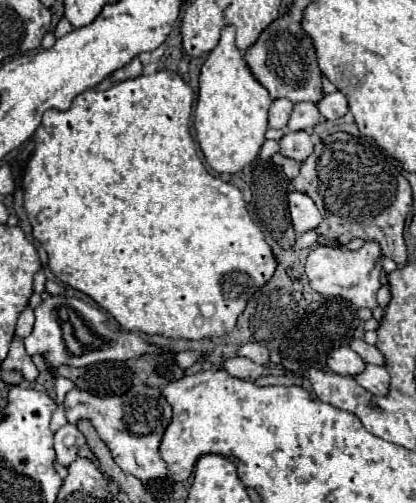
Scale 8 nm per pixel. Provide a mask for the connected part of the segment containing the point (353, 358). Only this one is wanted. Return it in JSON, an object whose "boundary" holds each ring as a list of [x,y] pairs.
{"boundary":[[[338,347],[328,355],[326,365],[338,375],[358,375],[362,371],[364,361],[350,347]]]}

